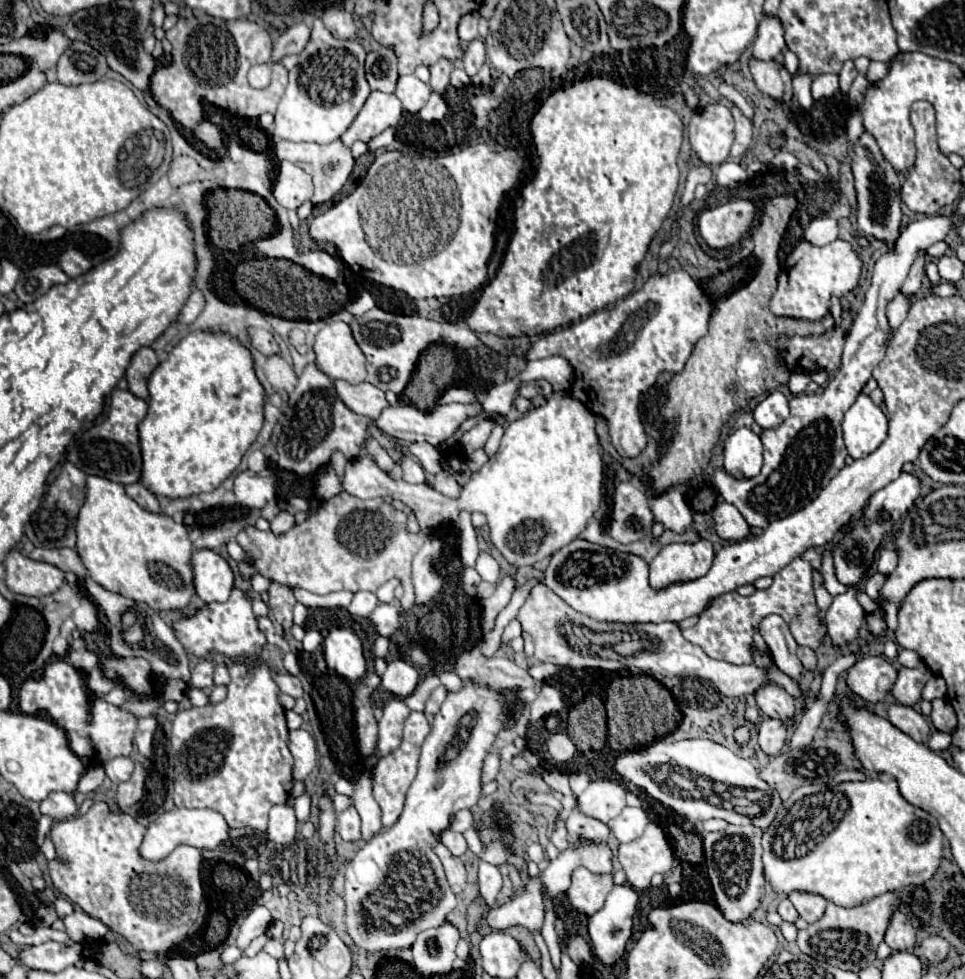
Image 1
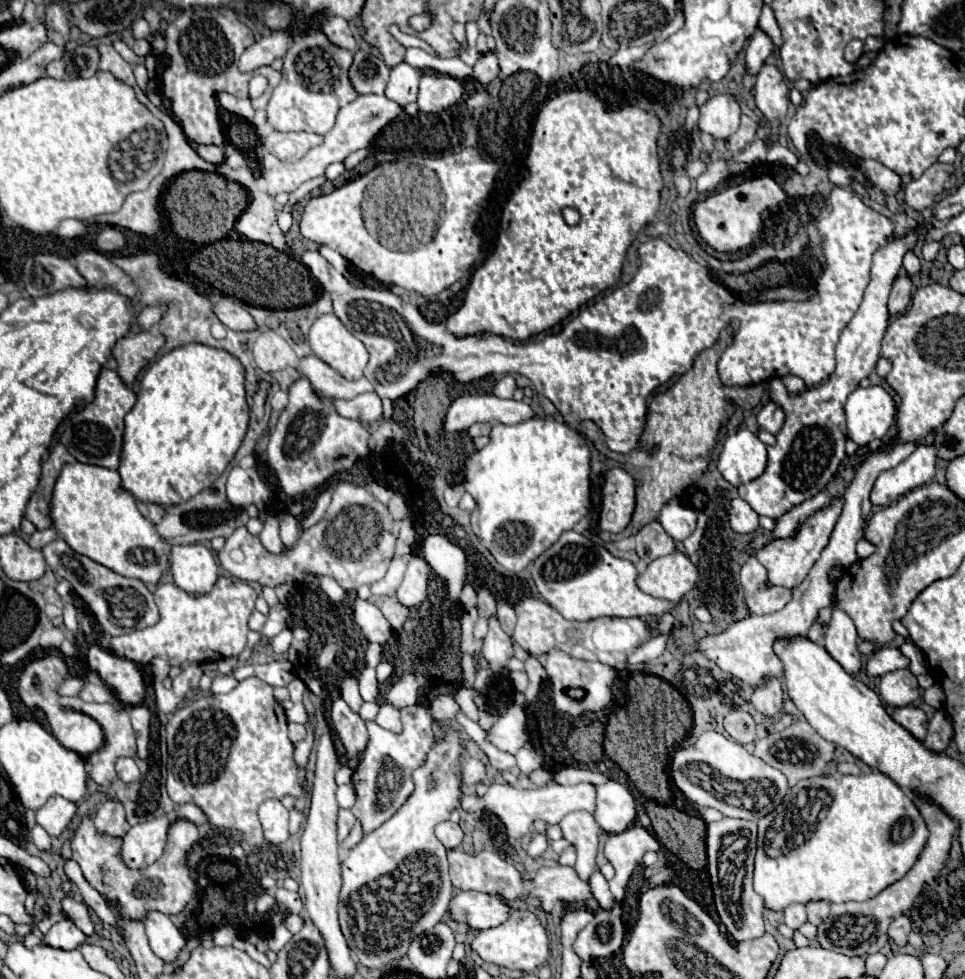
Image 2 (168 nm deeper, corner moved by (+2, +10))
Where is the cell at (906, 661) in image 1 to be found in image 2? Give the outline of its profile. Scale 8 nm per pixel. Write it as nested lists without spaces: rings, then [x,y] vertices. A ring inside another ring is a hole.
[[[905,642],[903,646],[901,646],[901,652],[911,660],[911,672],[915,674],[915,676],[919,676],[919,674],[923,674],[925,670],[927,670],[927,666],[925,666],[925,654],[913,644],[913,642]]]

